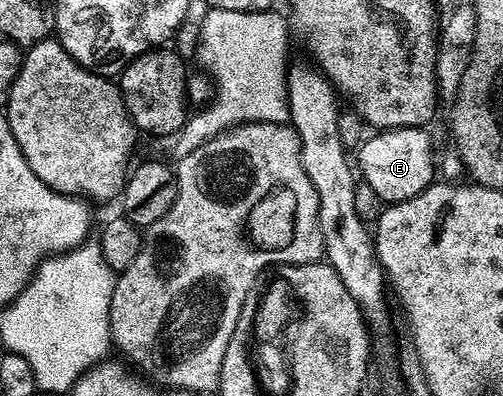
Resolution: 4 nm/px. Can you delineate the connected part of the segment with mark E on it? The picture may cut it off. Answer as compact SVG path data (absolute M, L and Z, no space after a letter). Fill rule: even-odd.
M392 127L380 130L372 137L364 138L358 148L359 163L357 159L357 171L361 176L362 182L367 183L377 197L381 197L384 204L404 203L406 199L417 197L427 187L430 187L437 175L437 163L431 160L431 139L426 135L423 127Z

